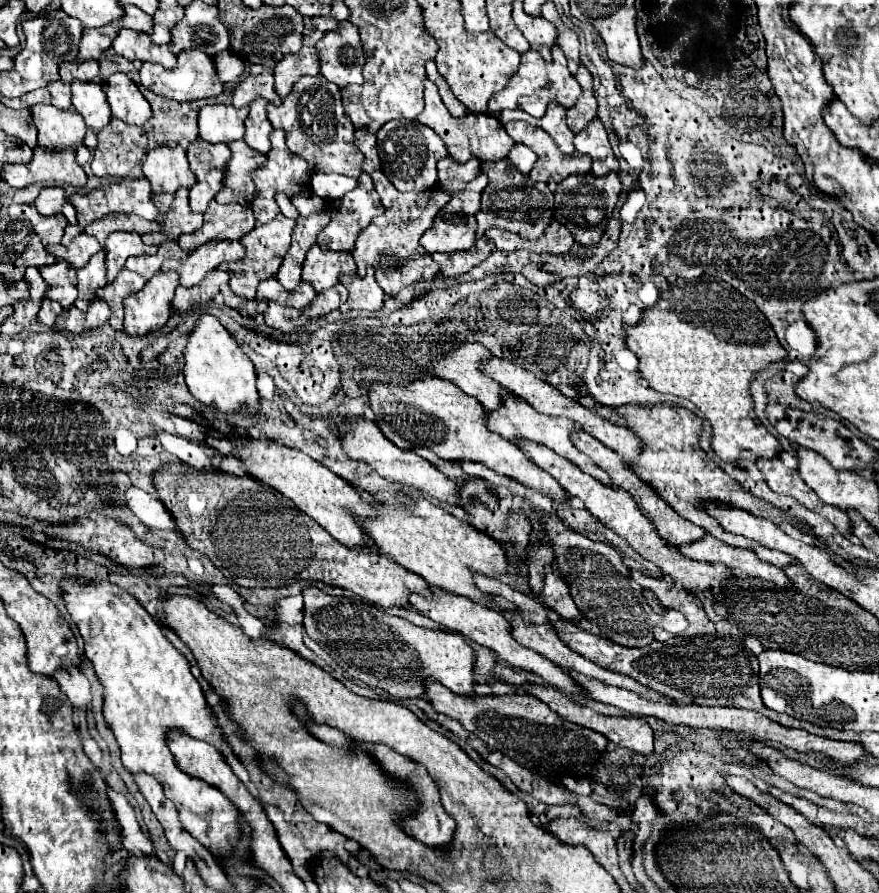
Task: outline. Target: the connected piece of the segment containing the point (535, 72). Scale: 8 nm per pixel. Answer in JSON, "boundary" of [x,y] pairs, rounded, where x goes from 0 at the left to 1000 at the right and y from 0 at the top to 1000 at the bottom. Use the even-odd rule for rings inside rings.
{"boundary":[[[629,53],[629,68],[622,71],[615,66],[615,62],[611,62],[611,57],[600,57],[593,62],[593,73],[588,84],[584,84],[584,88],[579,88],[577,97],[568,104],[563,104],[556,111],[556,127],[565,127],[572,122],[593,122],[606,131],[615,131],[620,129],[620,120],[625,115],[636,115],[645,122],[652,120],[652,115],[656,115],[661,106],[661,97],[654,91],[654,86],[647,82],[645,77],[645,66],[641,62],[641,57],[636,53]]]}

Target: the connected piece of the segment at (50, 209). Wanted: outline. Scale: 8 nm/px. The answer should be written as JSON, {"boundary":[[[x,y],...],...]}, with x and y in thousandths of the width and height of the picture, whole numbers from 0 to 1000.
{"boundary":[[[51,209],[44,221],[40,223],[40,234],[47,241],[63,241],[63,239],[74,239],[81,252],[88,252],[85,245],[85,234],[74,225],[74,214],[69,209]]]}

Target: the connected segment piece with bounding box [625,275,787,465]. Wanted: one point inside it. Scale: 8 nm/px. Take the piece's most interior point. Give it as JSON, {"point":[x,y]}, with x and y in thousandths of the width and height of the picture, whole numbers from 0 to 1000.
{"point":[801,382]}

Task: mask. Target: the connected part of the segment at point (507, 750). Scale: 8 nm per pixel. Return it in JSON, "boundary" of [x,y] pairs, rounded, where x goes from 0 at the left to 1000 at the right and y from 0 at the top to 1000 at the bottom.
{"boundary":[[[486,760],[486,781],[490,789],[513,805],[522,807],[531,819],[565,837],[565,841],[579,845],[588,857],[615,868],[615,870],[666,870],[675,872],[677,863],[686,857],[686,843],[691,843],[693,830],[677,821],[675,816],[666,816],[661,812],[652,812],[629,798],[618,785],[606,778],[584,776],[584,778],[561,778],[561,781],[527,781],[515,778],[506,767]]]}

